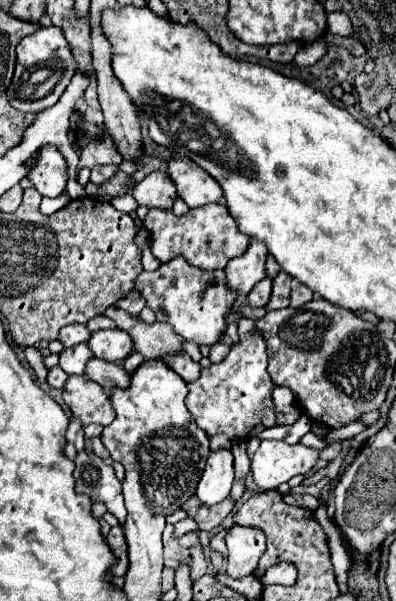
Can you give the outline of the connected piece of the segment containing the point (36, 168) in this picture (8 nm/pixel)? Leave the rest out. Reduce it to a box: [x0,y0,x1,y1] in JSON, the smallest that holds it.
[26,146,66,198]

